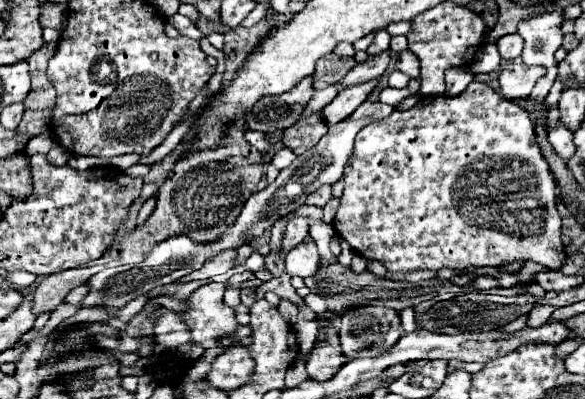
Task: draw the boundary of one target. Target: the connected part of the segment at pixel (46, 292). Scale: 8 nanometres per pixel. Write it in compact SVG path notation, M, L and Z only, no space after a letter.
M239 116L231 124L237 124L237 142L231 138L231 130L225 128L225 140L223 146L217 146L215 150L203 150L197 154L189 154L187 158L179 160L169 176L165 178L163 186L157 192L157 206L155 212L147 218L145 226L133 228L125 238L115 242L101 258L95 262L87 262L87 266L71 268L59 274L47 276L39 286L35 288L35 314L55 310L65 296L79 284L85 284L91 274L97 274L103 268L119 266L119 264L131 264L131 262L143 262L149 254L149 250L167 240L169 236L187 234L191 240L209 242L221 236L239 216L245 200L257 192L257 184L263 176L263 154L249 146L243 138L245 132L245 118Z

